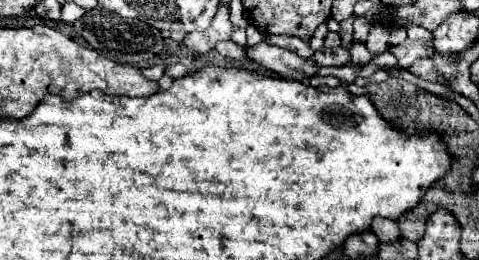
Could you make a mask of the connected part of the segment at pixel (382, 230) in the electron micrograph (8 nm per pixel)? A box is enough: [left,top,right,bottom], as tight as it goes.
[372,218,400,244]

